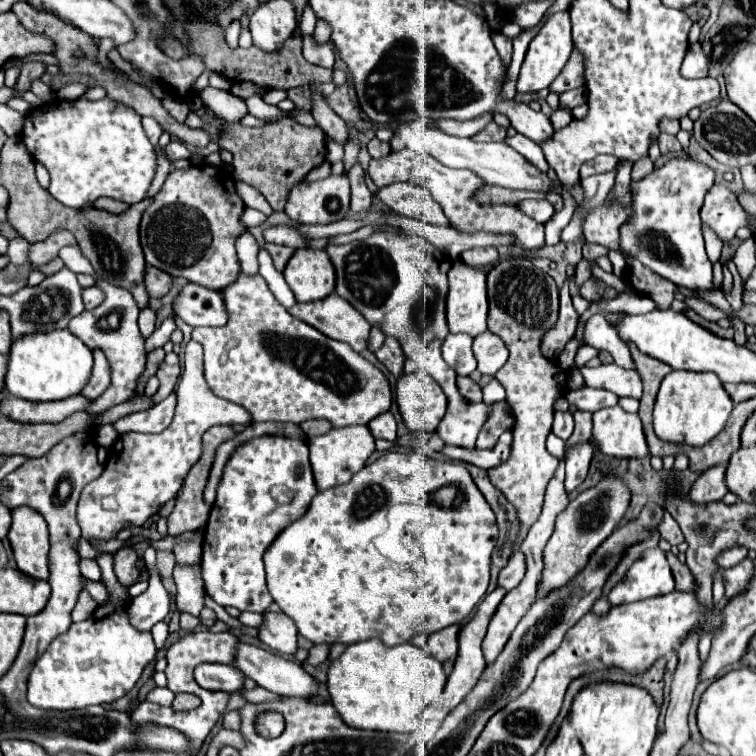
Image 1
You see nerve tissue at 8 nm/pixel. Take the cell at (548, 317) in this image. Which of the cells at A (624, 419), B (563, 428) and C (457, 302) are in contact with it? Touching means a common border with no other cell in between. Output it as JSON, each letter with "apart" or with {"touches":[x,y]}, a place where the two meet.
{"A":"apart","B":{"touches":[552,421]},"C":{"touches":[487,300]}}

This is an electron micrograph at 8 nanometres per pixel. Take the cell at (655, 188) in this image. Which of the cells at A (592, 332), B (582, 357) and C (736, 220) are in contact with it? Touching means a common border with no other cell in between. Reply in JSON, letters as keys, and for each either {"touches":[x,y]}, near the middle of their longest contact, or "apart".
{"A":"apart","B":"apart","C":{"touches":[703,204]}}

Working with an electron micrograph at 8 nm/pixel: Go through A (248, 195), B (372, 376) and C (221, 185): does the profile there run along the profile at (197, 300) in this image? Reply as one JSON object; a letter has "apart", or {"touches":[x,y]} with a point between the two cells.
{"A":"apart","B":{"touches":[225,311]},"C":{"touches":[203,285]}}

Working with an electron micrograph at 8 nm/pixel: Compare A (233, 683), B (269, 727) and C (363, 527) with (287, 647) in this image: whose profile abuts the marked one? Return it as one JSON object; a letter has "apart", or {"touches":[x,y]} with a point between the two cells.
{"A":"apart","B":"apart","C":{"touches":[292,621]}}

